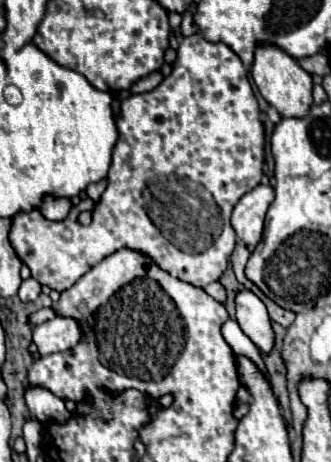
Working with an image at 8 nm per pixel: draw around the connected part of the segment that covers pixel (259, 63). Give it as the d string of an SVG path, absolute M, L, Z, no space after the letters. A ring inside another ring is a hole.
M258 44L254 50L254 62L250 68L254 84L270 106L274 106L280 116L302 118L312 106L312 76L298 64L296 58L286 54L276 44Z

